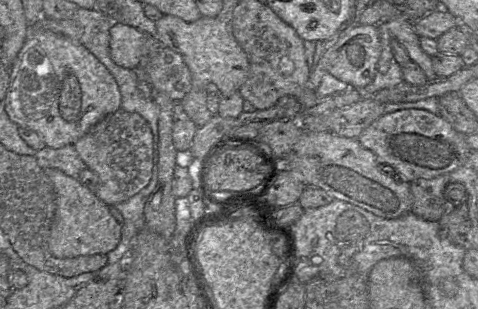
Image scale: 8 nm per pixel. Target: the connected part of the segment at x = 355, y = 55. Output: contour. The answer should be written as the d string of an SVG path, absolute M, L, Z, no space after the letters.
M358 24L347 32L342 32L338 41L323 57L323 67L336 79L361 89L370 84L376 75L377 62L382 52L382 44L377 26Z

